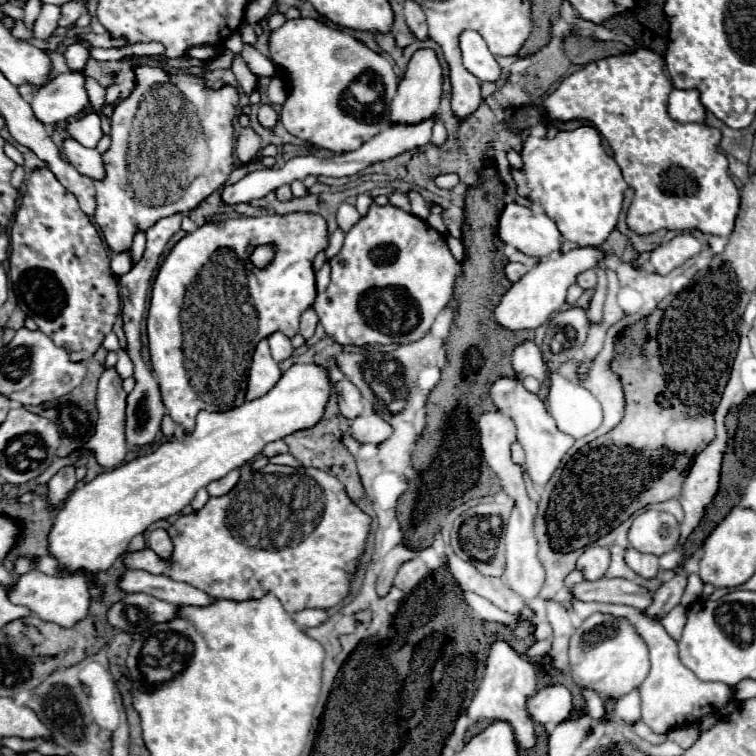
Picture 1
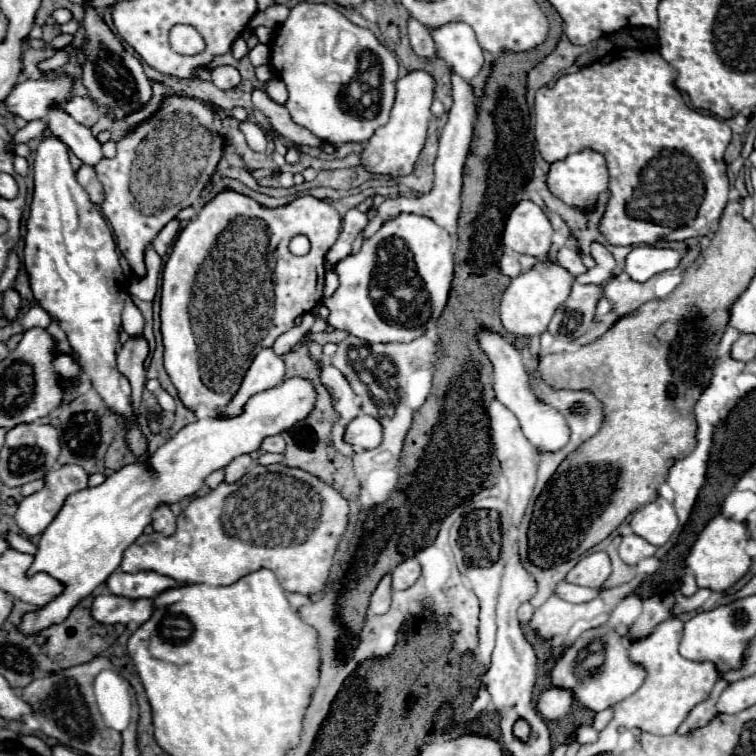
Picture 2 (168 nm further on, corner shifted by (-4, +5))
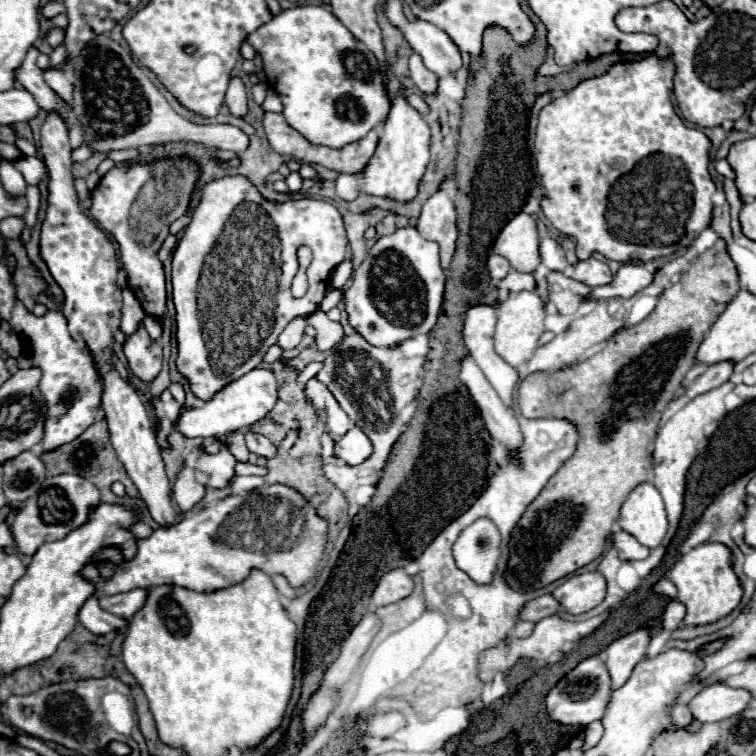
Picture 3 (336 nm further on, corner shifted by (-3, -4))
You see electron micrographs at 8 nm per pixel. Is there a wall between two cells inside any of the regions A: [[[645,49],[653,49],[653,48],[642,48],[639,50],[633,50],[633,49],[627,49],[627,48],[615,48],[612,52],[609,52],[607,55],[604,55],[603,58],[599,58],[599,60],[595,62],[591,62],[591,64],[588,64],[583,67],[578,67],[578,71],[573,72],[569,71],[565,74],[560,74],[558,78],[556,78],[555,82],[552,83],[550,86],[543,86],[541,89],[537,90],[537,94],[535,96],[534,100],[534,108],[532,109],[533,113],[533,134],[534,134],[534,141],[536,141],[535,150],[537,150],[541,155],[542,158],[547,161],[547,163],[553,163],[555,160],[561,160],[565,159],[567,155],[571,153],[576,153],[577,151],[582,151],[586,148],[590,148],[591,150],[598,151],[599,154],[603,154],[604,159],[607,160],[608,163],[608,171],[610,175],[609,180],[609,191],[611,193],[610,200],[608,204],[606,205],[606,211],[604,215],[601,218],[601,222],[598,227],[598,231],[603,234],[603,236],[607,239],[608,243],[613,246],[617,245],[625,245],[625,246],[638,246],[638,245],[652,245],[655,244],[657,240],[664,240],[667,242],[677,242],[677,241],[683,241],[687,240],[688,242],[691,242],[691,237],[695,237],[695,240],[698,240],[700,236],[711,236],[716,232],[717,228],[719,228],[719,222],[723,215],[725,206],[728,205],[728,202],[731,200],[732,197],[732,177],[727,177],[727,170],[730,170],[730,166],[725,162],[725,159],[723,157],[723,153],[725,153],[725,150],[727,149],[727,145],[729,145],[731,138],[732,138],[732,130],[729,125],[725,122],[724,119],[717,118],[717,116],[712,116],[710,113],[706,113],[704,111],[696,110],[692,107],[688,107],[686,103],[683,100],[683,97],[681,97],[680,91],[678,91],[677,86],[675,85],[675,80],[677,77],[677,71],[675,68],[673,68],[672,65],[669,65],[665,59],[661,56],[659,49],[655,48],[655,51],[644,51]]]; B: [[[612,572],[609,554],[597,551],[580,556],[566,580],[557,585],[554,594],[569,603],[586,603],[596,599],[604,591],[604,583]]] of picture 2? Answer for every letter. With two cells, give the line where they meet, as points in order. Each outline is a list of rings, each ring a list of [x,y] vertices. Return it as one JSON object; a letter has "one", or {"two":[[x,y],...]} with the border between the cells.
{"A":"one","B":{"two":[[566,580],[575,584],[603,588]]}}

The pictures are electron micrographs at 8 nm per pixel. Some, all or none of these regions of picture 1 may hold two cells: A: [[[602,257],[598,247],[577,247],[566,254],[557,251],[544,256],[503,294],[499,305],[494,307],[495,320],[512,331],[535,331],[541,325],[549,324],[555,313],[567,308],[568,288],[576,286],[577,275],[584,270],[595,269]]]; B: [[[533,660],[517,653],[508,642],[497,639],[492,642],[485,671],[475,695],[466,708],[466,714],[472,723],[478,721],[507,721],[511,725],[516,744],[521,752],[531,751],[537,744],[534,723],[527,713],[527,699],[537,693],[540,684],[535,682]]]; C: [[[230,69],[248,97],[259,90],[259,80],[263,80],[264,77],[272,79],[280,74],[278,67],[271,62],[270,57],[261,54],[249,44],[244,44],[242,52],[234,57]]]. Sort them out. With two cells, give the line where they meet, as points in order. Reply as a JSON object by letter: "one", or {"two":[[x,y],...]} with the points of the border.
{"A":"one","B":"one","C":{"two":[[240,54],[246,67],[258,80]]}}

